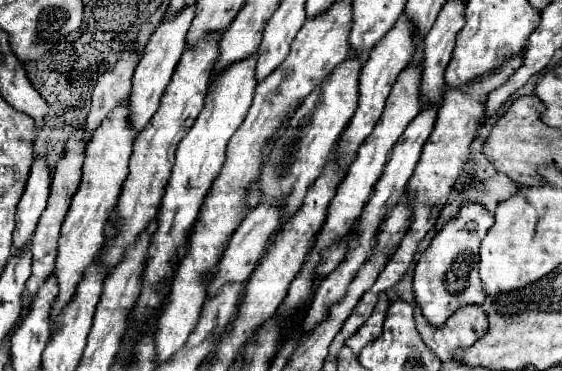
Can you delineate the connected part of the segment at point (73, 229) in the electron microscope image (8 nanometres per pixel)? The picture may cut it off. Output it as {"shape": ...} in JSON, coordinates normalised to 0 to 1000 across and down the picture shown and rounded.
{"shape":[[[230,261],[194,305],[194,315],[176,337],[173,358],[165,358],[165,375],[155,391],[151,412],[151,445],[148,445],[148,482],[141,509],[130,526],[123,574],[116,580],[109,639],[105,639],[105,687],[98,709],[98,736],[105,747],[105,795],[98,811],[98,827],[91,838],[91,860],[101,854],[101,844],[126,811],[133,795],[137,763],[148,747],[148,730],[169,704],[169,687],[180,671],[183,655],[183,612],[190,601],[190,580],[198,574],[201,553],[208,547],[208,531],[215,520],[215,499],[226,477],[226,445],[233,423],[233,396],[244,369],[237,348],[230,348]]]}

